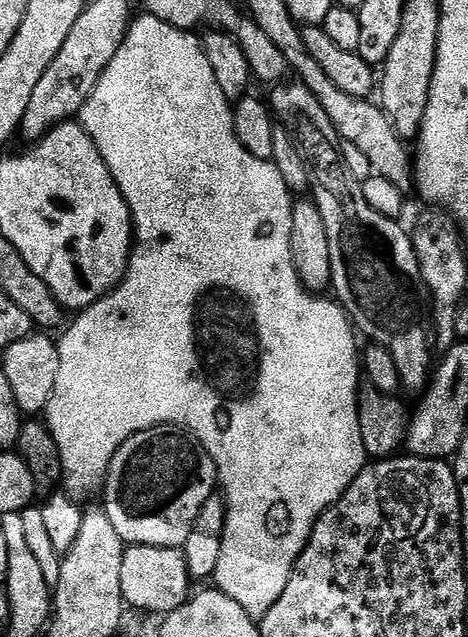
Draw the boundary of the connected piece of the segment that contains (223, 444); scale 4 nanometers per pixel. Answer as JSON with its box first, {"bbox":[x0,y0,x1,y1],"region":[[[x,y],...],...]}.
{"bbox":[46,16,366,619],"region":[[[137,16],[129,25],[128,34],[124,36],[124,42],[118,47],[114,59],[98,79],[90,99],[86,99],[78,114],[79,124],[84,126],[90,139],[94,139],[110,175],[114,175],[114,183],[118,183],[130,207],[134,240],[128,270],[117,289],[95,301],[89,309],[83,310],[77,316],[80,318],[59,334],[58,379],[54,379],[54,395],[46,410],[46,424],[54,435],[54,443],[58,443],[58,455],[64,468],[63,488],[73,499],[85,499],[95,493],[97,496],[103,490],[110,463],[126,439],[147,433],[153,427],[175,427],[191,434],[196,444],[205,449],[210,459],[214,459],[218,489],[226,510],[222,555],[218,555],[214,578],[215,588],[234,599],[234,603],[238,603],[238,607],[242,607],[242,611],[249,613],[253,619],[259,619],[266,615],[266,611],[270,611],[270,607],[274,607],[274,603],[278,603],[278,595],[286,591],[294,563],[307,547],[318,518],[364,470],[366,458],[362,447],[362,431],[358,427],[362,361],[358,356],[358,345],[356,349],[357,334],[344,308],[335,300],[327,301],[327,296],[308,292],[298,279],[290,251],[294,194],[286,187],[286,179],[282,179],[271,161],[254,159],[254,155],[250,155],[250,151],[238,143],[234,131],[233,102],[228,101],[218,88],[218,79],[214,79],[210,59],[206,59],[201,38],[196,36],[195,32],[162,23],[162,19],[157,17]]]}

